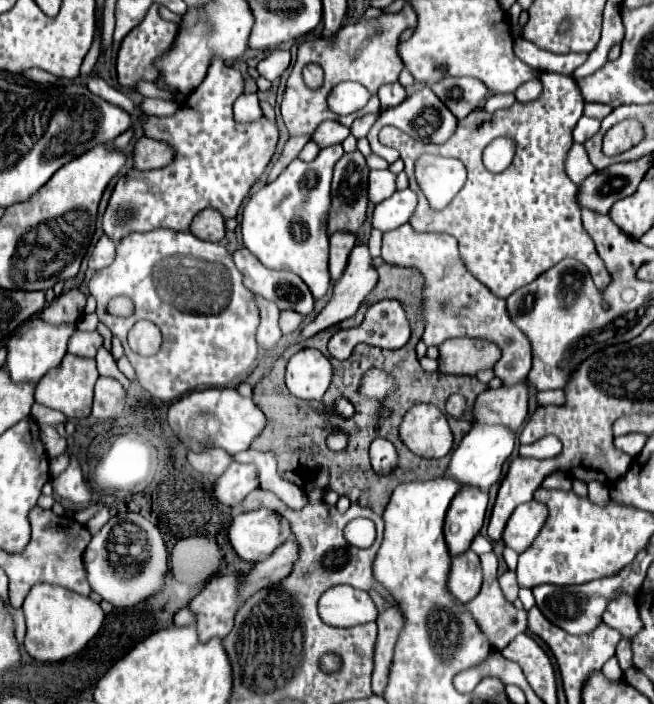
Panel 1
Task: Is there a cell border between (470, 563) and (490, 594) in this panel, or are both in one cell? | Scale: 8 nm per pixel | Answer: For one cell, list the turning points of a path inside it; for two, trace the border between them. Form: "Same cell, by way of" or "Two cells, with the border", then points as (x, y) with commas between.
Two cells, with the border (466, 605), (468, 602), (470, 602), (470, 600), (473, 600), (480, 593), (482, 587), (483, 570), (481, 567), (481, 560), (479, 555)

